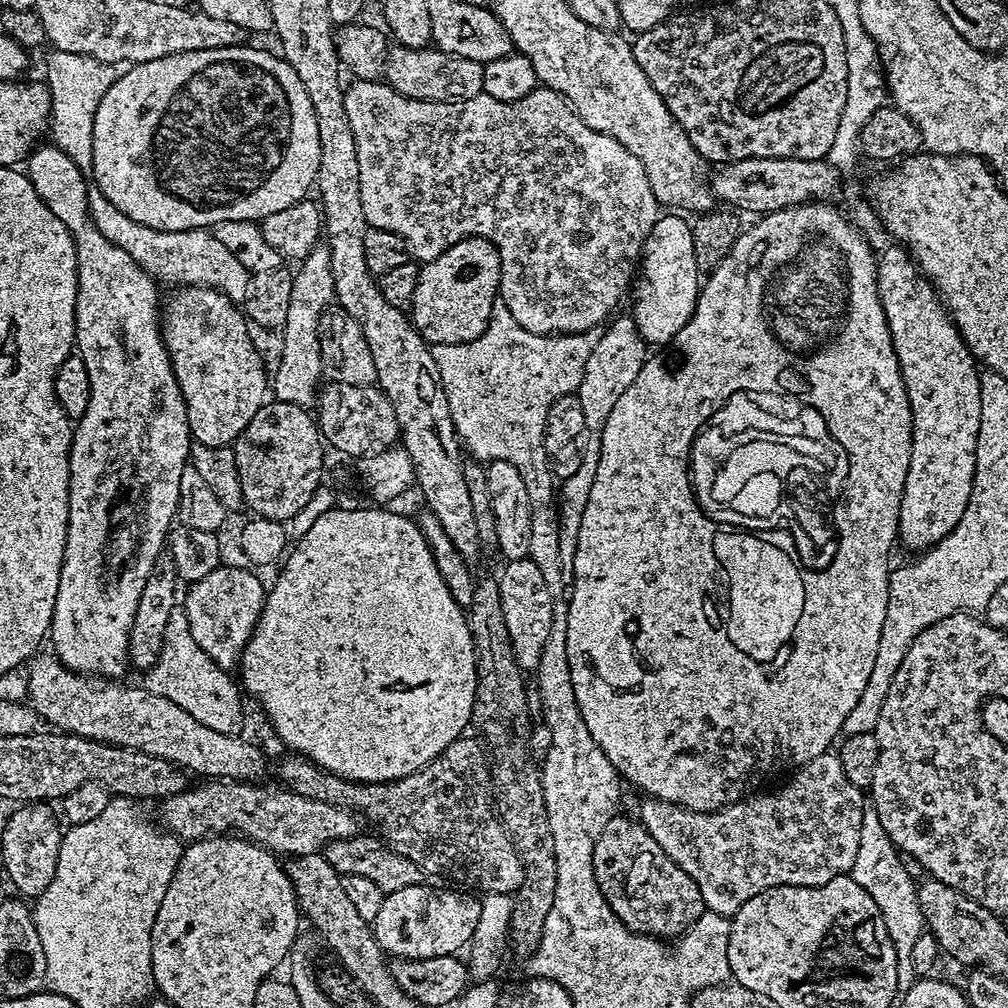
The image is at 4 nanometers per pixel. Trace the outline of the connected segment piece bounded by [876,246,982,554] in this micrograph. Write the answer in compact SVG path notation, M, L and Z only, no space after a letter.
M891 246L883 253L879 253L876 261L876 281L878 282L878 298L882 302L882 310L886 314L886 322L890 330L890 338L894 346L894 354L898 354L898 366L902 370L902 378L906 386L906 394L910 402L910 410L912 411L912 449L910 450L910 470L906 474L906 486L902 490L902 506L898 514L898 533L899 543L905 544L912 551L912 554L919 554L933 548L938 542L942 542L942 538L946 538L946 534L950 534L954 530L954 526L958 526L958 522L962 518L962 514L966 514L966 506L970 502L970 490L974 482L974 474L976 473L976 443L978 442L978 426L980 425L980 411L982 410L982 402L980 401L980 378L981 369L978 367L978 361L964 344L962 334L957 330L956 324L949 316L947 308L944 307L943 300L936 293L936 288L926 279L920 267L912 260L912 255L908 253L907 248L903 246Z

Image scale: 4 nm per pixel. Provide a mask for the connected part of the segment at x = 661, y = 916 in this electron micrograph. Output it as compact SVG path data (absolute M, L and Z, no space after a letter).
M626 814L612 818L594 842L594 878L610 910L630 931L643 936L682 936L706 911L694 878L665 854L639 819Z

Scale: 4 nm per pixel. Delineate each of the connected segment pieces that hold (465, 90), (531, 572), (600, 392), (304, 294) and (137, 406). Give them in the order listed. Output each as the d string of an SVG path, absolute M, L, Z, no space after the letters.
M435 46L427 48L393 47L384 62L383 79L395 92L415 100L451 102L469 100L483 93L482 70L484 65L470 58L458 58L441 52Z
M529 559L509 560L498 572L502 594L502 615L506 618L506 630L510 630L510 646L521 670L536 670L539 658L550 637L551 623L554 622L554 598L547 589L541 571Z
M617 315L601 331L598 346L594 346L594 354L590 354L590 362L586 362L584 377L578 389L578 395L582 402L582 415L586 418L588 444L584 447L582 466L578 466L578 474L570 474L570 478L559 481L558 484L558 507L560 510L558 538L562 570L566 568L574 570L574 554L578 550L578 530L582 530L582 514L586 514L586 501L590 499L590 486L594 486L594 474L598 470L598 458L600 457L600 435L606 426L606 418L610 418L610 410L614 410L618 398L622 398L622 394L626 394L630 382L634 382L634 378L638 378L638 370L642 370L644 361L650 355L649 345L645 344L642 334L638 332L638 326L632 315L619 316Z
M318 243L310 250L310 254L306 254L303 260L299 261L297 268L300 269L297 270L296 276L291 277L290 306L286 310L286 322L282 329L284 345L280 348L276 373L273 371L270 376L270 392L277 401L297 404L308 410L317 403L318 385L324 376L320 349L320 320L325 312L329 311L336 295L327 243Z
M51 142L41 143L33 147L31 155L26 160L26 175L28 181L38 190L38 198L46 202L50 214L62 222L72 235L72 241L76 247L76 273L78 274L78 290L76 291L76 342L78 355L86 362L86 370L90 373L90 406L86 406L86 414L75 421L74 431L72 433L72 449L68 455L68 465L70 466L70 486L68 487L68 533L66 534L66 550L64 551L64 561L60 571L60 585L58 586L58 598L54 606L52 615L52 626L50 629L50 644L52 640L51 651L58 659L65 664L67 668L72 668L75 672L87 674L89 676L98 676L101 678L120 678L124 672L124 667L129 667L128 643L130 642L131 627L134 624L135 610L138 609L138 600L142 595L142 588L146 580L150 577L151 568L155 560L165 551L166 541L169 539L169 533L174 528L176 520L176 507L178 506L178 478L182 476L182 470L189 467L190 453L193 446L192 431L188 428L188 415L186 414L186 402L182 398L182 390L174 378L172 363L168 357L168 351L164 345L162 335L162 295L156 289L157 281L151 275L122 250L122 246L114 246L94 226L92 215L88 209L88 186L86 173L78 170L62 150L58 150L55 144Z

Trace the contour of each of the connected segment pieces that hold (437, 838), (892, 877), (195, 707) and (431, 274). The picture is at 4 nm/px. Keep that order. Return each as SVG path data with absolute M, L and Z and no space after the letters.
M465 734L450 746L446 746L441 756L434 758L414 774L390 782L347 780L318 766L313 760L295 754L288 754L281 762L280 776L284 779L283 787L289 792L302 798L327 802L330 806L357 813L365 821L368 819L370 823L377 824L384 843L398 854L402 854L402 858L410 858L414 866L423 870L425 877L441 876L444 880L453 880L452 884L461 889L475 890L480 894L512 896L524 881L524 863L518 850L514 850L512 840L502 826L500 817L496 815L489 753L485 745L475 735L471 735Z
M865 807L862 814L862 838L858 838L858 854L854 858L854 866L850 873L854 882L874 898L874 906L882 914L886 922L886 934L890 934L890 942L894 946L896 965L898 966L898 989L901 993L909 992L916 985L914 974L913 947L920 935L926 931L922 906L918 902L917 881L912 881L908 873L905 857L896 843L886 834L882 827L882 818L878 818L878 810Z
M177 606L170 614L166 625L161 653L151 668L147 669L146 687L149 692L162 698L170 698L174 706L182 706L190 718L202 722L202 726L210 726L210 730L218 730L218 734L237 735L244 724L244 704L240 701L242 688L235 679L232 680L225 669L217 666L194 642L190 634L190 622L186 618L183 607Z
M477 236L466 238L450 250L438 254L438 258L427 261L420 268L418 286L414 290L410 319L420 332L420 337L433 344L469 344L488 329L492 308L498 302L500 291L500 255L488 240Z

